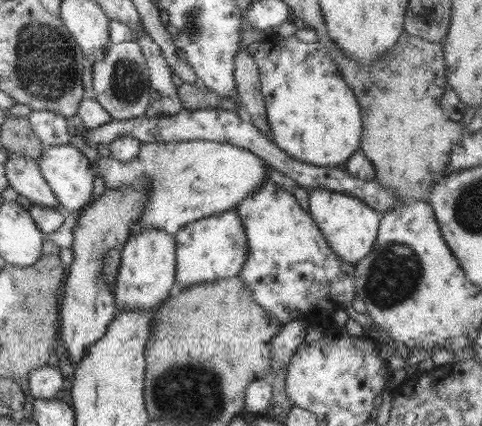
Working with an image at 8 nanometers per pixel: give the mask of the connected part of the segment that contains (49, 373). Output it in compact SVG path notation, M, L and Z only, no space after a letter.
M47 364L29 372L28 386L33 400L55 398L62 385L63 374L58 364Z

